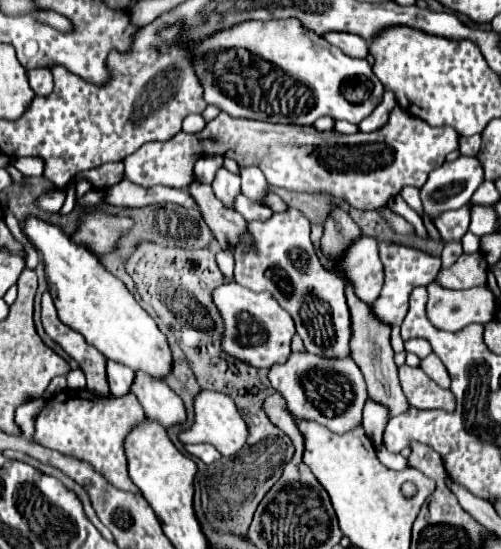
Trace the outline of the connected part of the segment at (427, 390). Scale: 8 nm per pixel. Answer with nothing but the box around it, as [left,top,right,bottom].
[399,364,455,412]

